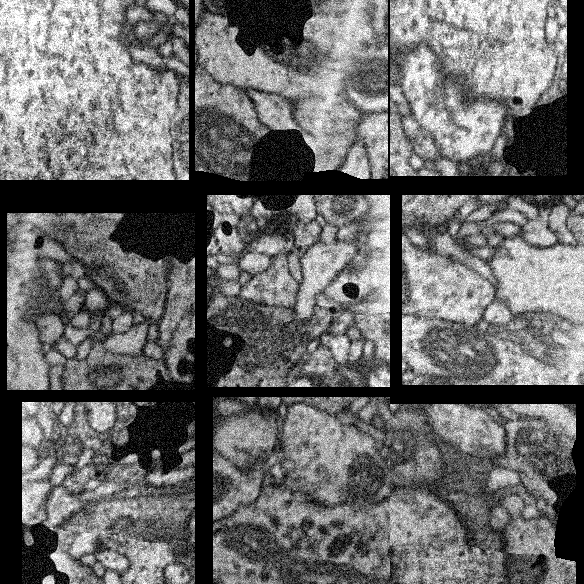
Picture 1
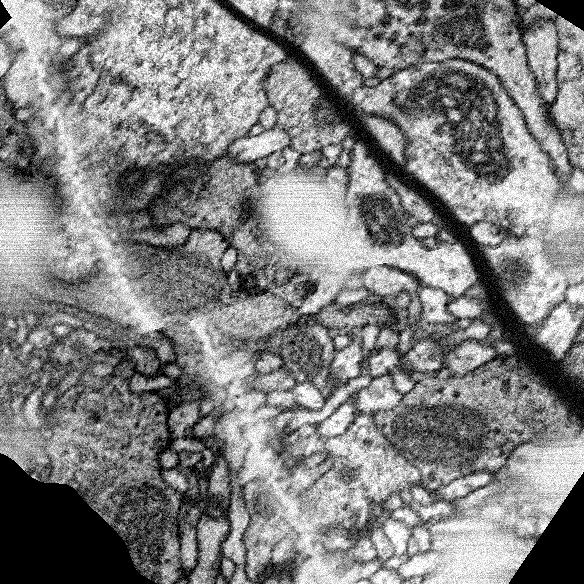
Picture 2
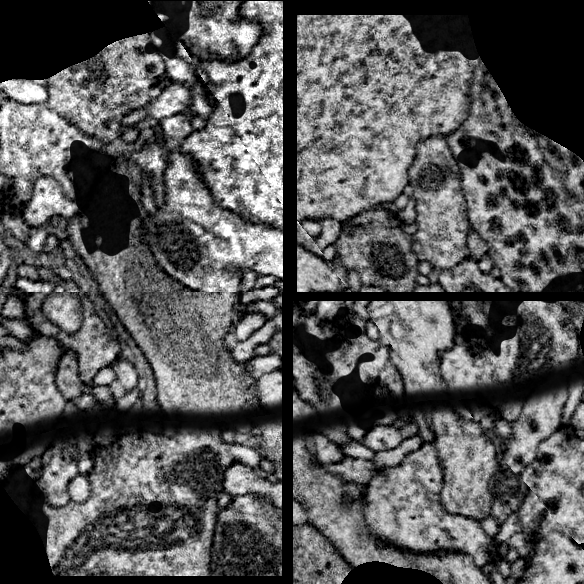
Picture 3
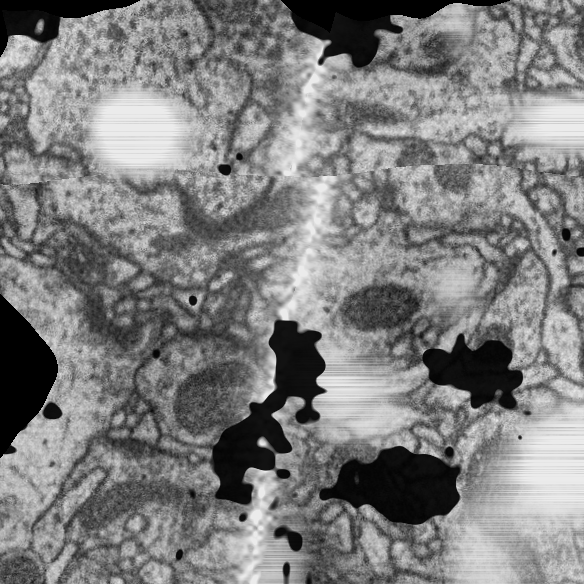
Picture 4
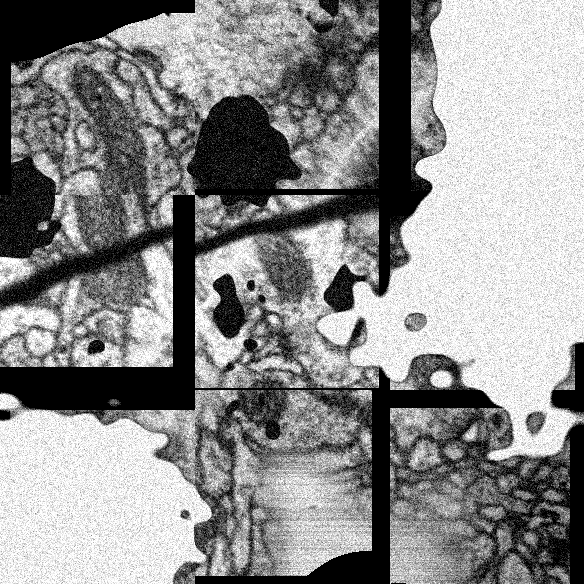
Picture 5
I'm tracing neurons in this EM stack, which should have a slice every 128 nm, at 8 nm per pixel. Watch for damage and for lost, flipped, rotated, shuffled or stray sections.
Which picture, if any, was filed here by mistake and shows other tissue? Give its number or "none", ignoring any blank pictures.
none

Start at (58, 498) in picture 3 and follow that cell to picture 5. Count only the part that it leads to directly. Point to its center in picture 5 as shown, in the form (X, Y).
(105, 275)

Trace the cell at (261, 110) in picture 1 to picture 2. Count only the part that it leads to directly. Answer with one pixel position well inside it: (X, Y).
(542, 46)

